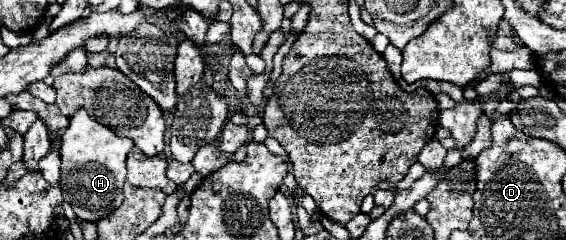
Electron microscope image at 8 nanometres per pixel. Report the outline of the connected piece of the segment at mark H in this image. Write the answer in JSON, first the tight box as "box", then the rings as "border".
{"box":[59,110,133,222],"border":[[[77,110],[75,116],[69,120],[67,130],[61,134],[61,180],[59,188],[63,190],[63,198],[73,206],[73,212],[81,220],[97,222],[103,216],[111,214],[123,202],[123,182],[125,182],[125,158],[133,148],[133,140],[121,138],[109,128],[97,124],[85,110]]]}

